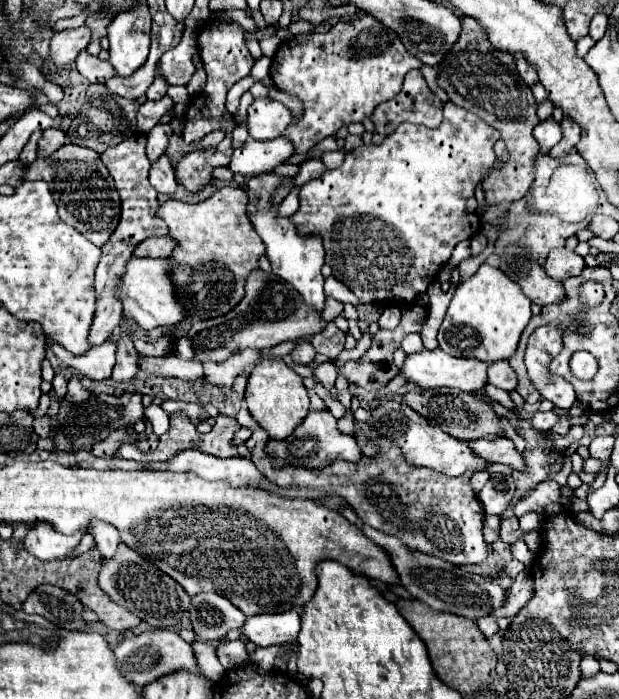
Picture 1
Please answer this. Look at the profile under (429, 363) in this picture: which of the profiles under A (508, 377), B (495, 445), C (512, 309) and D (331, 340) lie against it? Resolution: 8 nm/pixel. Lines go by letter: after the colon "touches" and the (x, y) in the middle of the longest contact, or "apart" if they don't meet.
A: touches (486, 374)
B: apart
C: touches (462, 357)
D: apart

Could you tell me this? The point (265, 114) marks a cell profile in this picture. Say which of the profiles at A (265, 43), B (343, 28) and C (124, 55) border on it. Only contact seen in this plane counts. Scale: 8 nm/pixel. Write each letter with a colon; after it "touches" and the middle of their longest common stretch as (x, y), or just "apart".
A: apart
B: touches (286, 127)
C: apart

